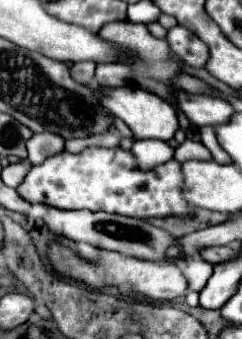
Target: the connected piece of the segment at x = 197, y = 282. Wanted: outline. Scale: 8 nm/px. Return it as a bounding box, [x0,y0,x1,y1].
[181,259,211,291]

